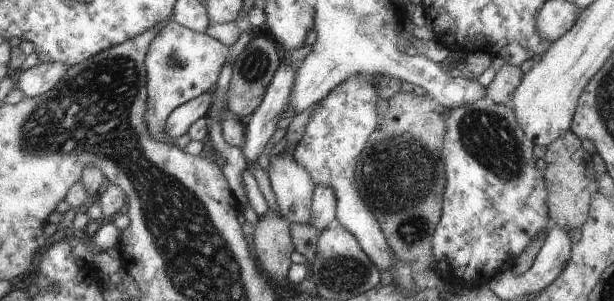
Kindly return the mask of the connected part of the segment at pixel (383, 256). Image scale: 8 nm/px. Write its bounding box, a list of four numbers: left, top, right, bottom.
[291,75,398,273]

